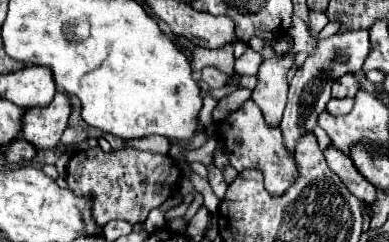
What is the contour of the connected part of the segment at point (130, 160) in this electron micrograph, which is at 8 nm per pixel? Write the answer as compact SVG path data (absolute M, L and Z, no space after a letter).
M99 146L75 152L67 166L67 184L77 196L93 196L93 218L99 226L111 220L125 220L129 224L145 222L147 214L177 194L177 184L183 170L173 158L155 152L141 152L135 148L121 148L105 154Z

